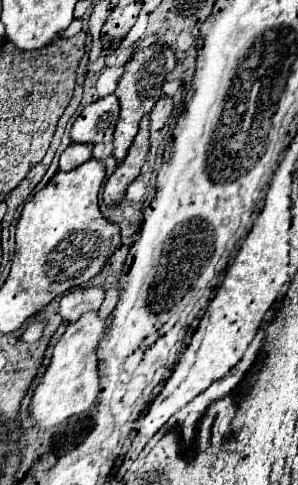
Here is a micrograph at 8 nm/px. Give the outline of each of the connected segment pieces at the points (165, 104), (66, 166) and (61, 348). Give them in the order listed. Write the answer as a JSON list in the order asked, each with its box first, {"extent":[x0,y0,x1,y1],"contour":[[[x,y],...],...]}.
[{"extent":[150,96,172,132],"contour":[[[166,96],[158,98],[158,102],[154,104],[154,108],[150,112],[150,132],[160,130],[166,124],[166,120],[170,118],[170,112],[172,112],[172,100]]]},{"extent":[60,144,92,172],"contour":[[[70,144],[60,156],[60,170],[62,172],[74,170],[76,166],[90,160],[90,156],[92,156],[92,146],[88,146],[88,144]]]},{"extent":[28,312,104,430],"contour":[[[96,312],[84,314],[78,322],[70,324],[62,338],[56,342],[50,364],[38,382],[34,396],[28,406],[28,414],[34,420],[36,430],[50,430],[58,426],[62,420],[86,412],[96,396],[98,396],[98,370],[96,370],[96,344],[102,338],[104,320],[96,316]]]}]

